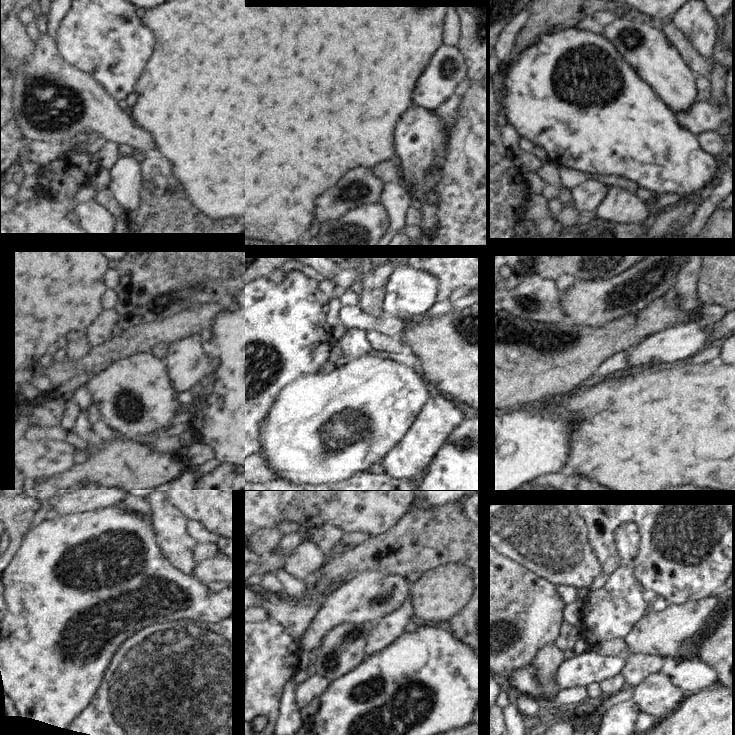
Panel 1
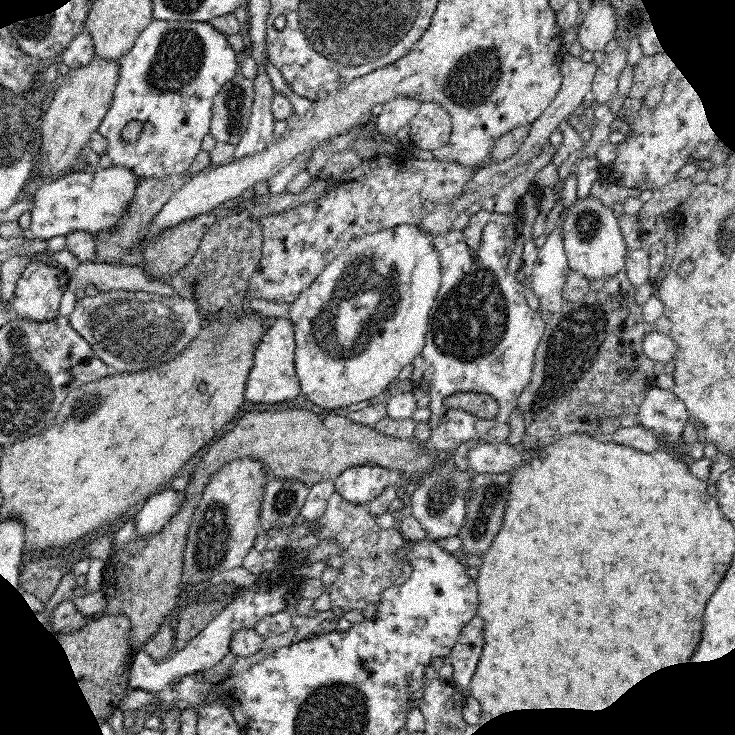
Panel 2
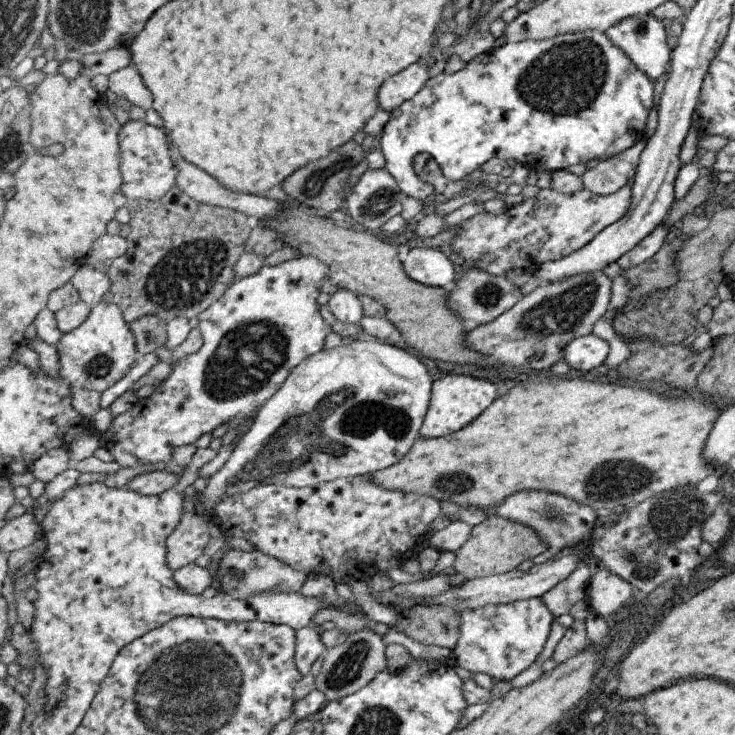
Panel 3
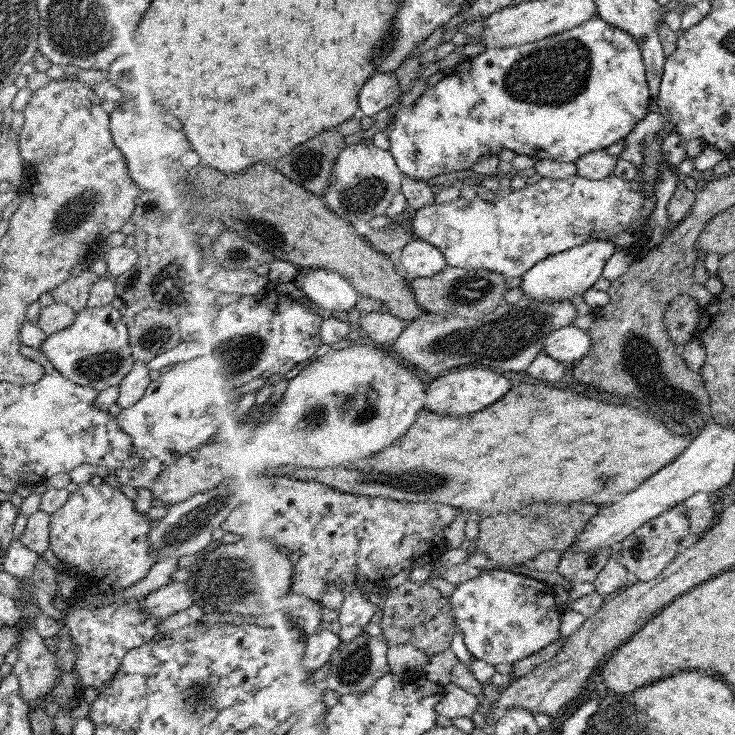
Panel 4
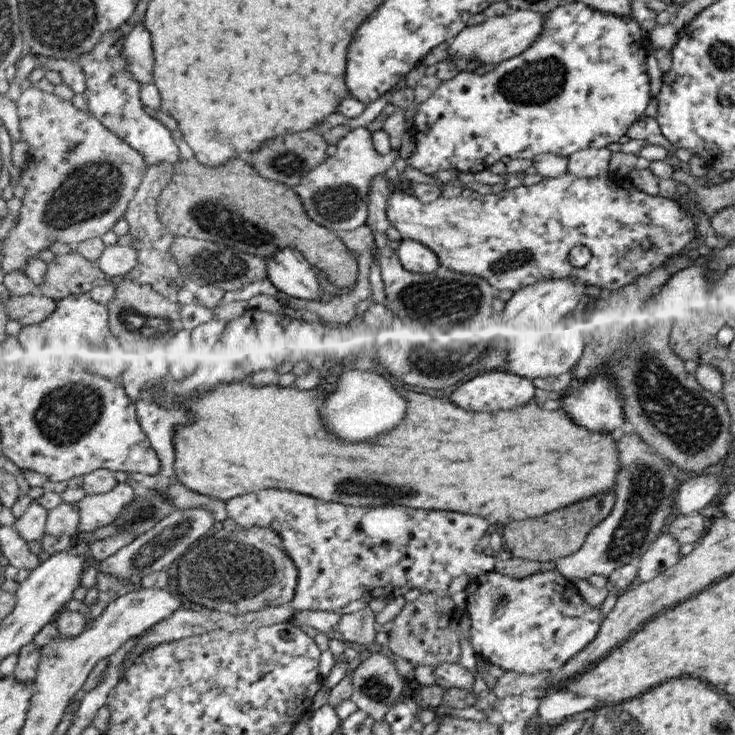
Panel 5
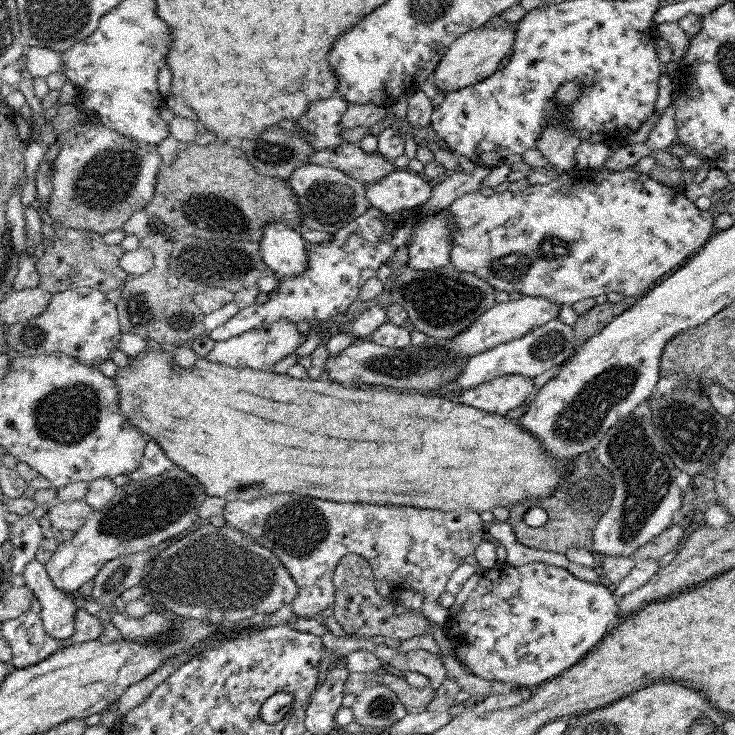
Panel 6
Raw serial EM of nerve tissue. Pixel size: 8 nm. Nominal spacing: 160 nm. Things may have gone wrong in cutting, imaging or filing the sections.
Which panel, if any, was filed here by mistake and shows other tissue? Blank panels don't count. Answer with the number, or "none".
none

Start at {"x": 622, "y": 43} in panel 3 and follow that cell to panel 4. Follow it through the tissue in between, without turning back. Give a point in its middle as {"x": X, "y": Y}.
{"x": 639, "y": 14}

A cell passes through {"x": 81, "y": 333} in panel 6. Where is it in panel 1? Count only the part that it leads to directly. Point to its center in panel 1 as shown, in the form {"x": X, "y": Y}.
{"x": 135, "y": 396}

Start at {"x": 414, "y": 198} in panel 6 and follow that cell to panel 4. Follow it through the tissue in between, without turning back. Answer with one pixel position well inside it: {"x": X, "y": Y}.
{"x": 512, "y": 234}

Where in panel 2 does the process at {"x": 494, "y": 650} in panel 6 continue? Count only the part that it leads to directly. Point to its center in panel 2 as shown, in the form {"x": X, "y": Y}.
{"x": 91, "y": 203}

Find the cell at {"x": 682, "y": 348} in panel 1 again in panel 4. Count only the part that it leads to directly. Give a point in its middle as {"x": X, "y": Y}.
{"x": 569, "y": 344}

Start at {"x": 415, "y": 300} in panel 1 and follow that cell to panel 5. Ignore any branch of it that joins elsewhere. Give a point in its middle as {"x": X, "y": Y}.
{"x": 416, "y": 256}

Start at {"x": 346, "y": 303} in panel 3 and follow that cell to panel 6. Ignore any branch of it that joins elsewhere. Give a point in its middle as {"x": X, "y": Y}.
{"x": 285, "y": 250}

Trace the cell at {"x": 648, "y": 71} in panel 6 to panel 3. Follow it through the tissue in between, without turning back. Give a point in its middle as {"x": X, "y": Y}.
{"x": 557, "y": 103}

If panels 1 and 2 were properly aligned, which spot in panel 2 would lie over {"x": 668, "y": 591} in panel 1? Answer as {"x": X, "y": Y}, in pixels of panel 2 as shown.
{"x": 0, "y": 340}

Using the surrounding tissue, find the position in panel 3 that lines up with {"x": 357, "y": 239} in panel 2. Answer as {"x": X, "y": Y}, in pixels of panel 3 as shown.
{"x": 312, "y": 484}

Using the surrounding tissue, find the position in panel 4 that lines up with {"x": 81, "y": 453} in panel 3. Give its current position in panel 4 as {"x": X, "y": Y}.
{"x": 83, "y": 459}

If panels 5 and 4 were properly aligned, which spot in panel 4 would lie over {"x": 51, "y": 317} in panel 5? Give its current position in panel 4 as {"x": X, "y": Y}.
{"x": 59, "y": 322}

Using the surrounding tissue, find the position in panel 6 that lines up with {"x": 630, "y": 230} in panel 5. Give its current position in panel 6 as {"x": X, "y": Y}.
{"x": 636, "y": 230}

